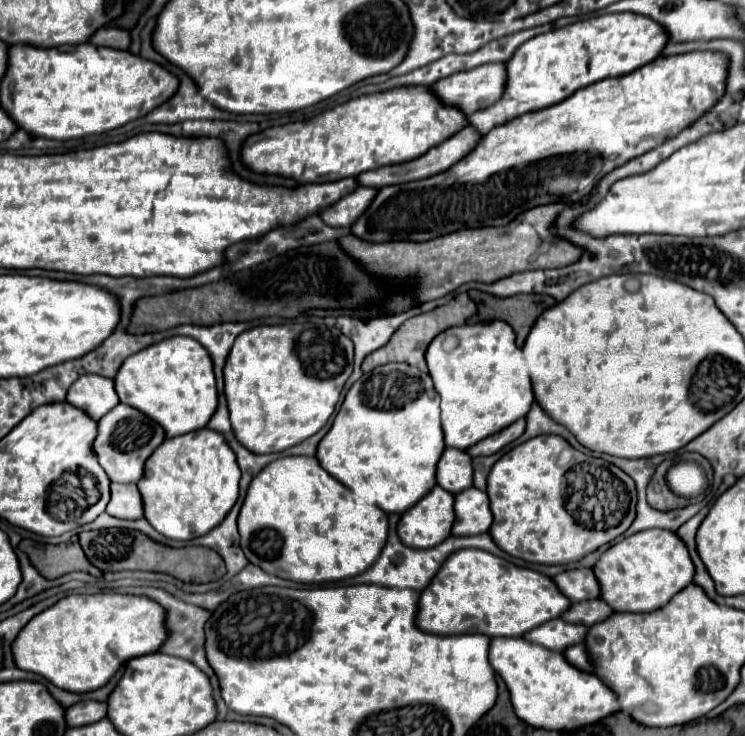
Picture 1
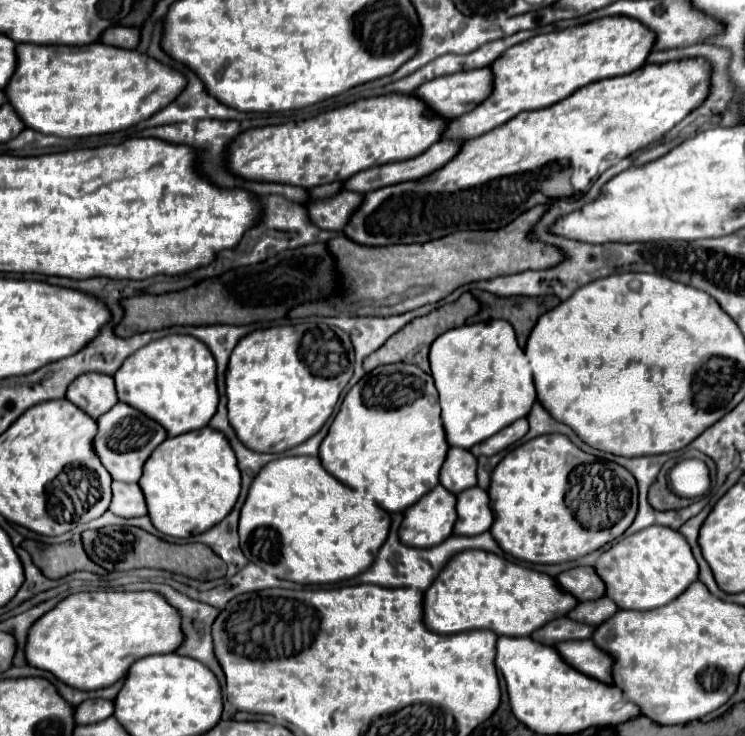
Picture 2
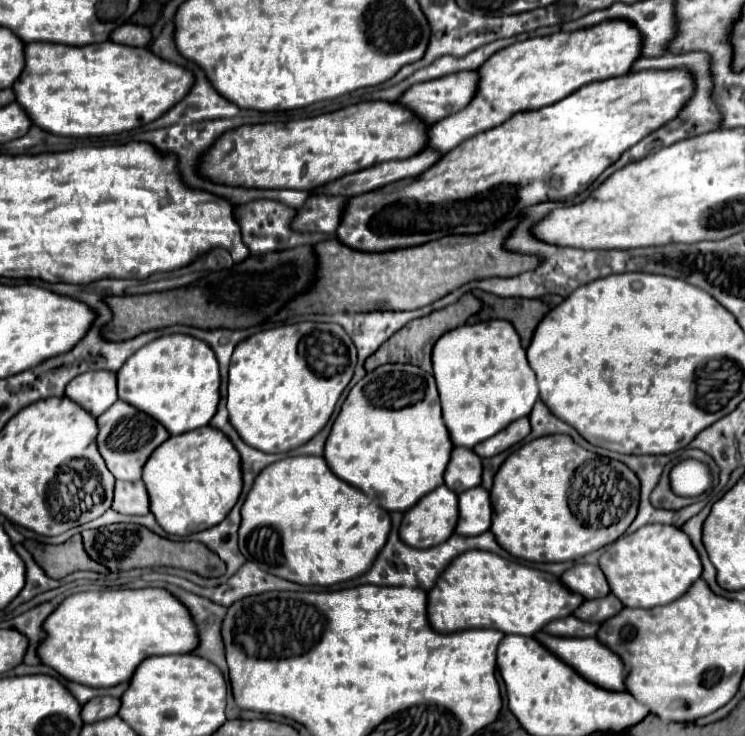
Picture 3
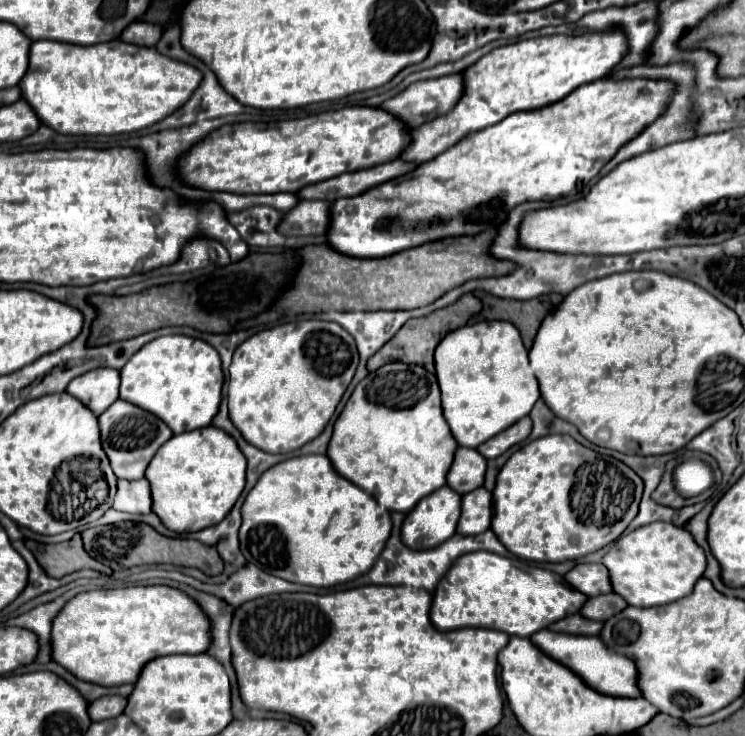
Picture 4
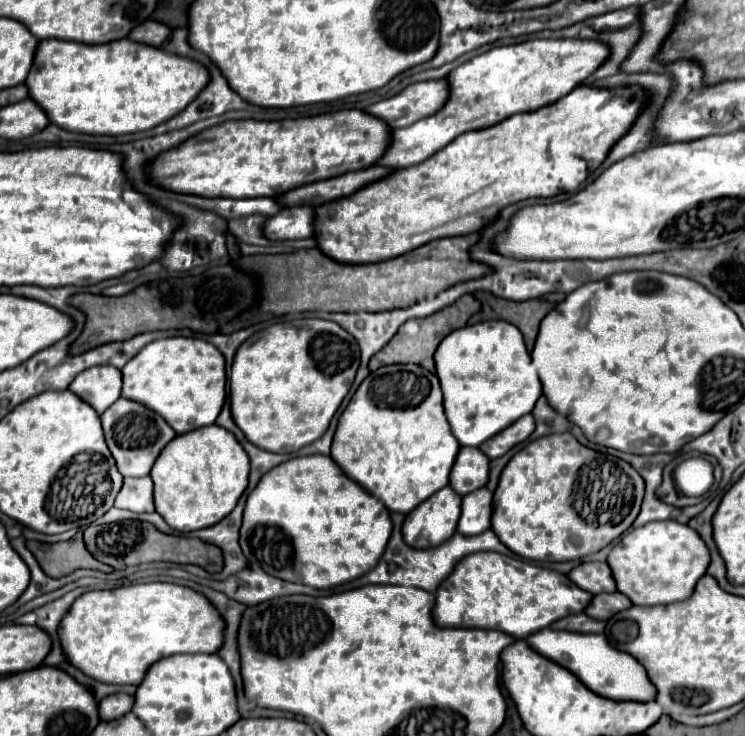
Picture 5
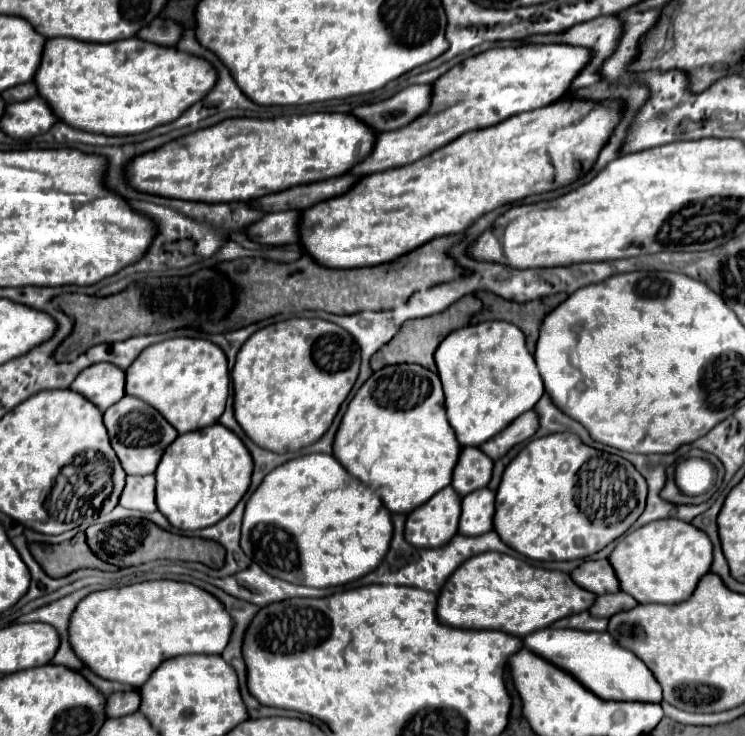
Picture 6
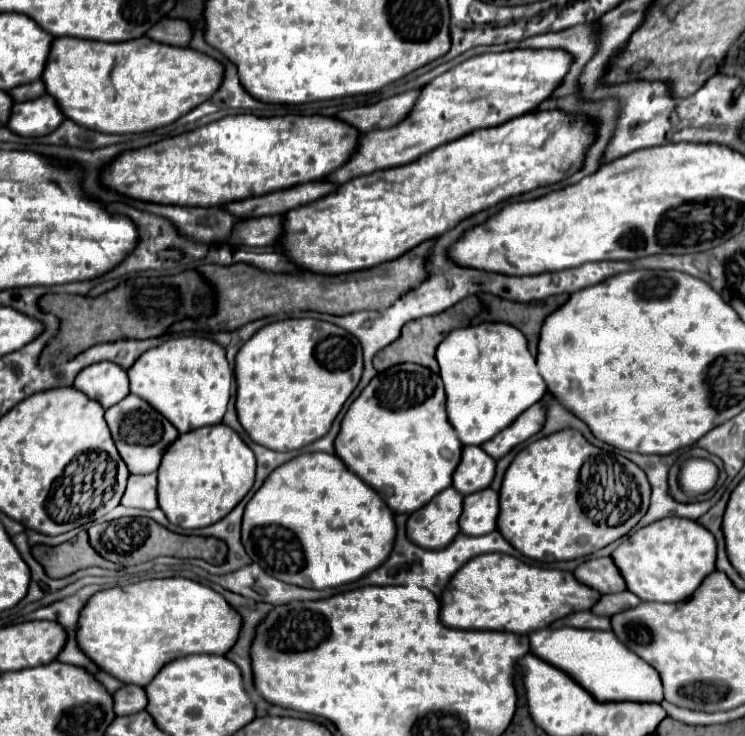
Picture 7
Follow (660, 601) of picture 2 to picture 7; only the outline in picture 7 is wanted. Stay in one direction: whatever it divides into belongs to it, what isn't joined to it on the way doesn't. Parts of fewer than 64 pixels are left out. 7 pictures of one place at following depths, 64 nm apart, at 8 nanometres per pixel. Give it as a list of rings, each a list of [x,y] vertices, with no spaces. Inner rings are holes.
[[[668,516],[662,518],[654,524],[648,524],[628,536],[622,538],[622,544],[614,550],[612,554],[614,562],[622,570],[622,576],[626,578],[626,586],[630,592],[634,592],[640,600],[644,602],[682,602],[690,598],[696,588],[702,584],[702,580],[716,570],[716,540],[706,530],[702,524],[688,520],[688,518],[678,518],[678,516]]]

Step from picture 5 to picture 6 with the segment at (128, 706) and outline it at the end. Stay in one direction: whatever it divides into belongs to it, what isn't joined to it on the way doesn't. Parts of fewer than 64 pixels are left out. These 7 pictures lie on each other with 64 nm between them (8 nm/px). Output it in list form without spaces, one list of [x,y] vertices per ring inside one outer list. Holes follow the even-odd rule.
[[[132,690],[132,692],[114,692],[112,696],[108,696],[108,706],[106,706],[106,714],[108,718],[120,718],[126,714],[132,714],[138,710],[140,706],[140,692]]]

